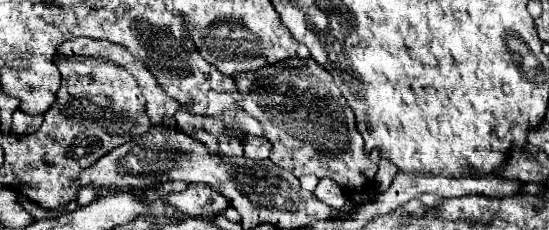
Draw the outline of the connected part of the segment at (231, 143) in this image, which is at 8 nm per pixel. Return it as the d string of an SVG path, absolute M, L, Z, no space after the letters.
M182 106L174 114L174 120L176 120L176 126L178 126L180 132L184 132L190 138L202 142L214 154L218 152L222 156L232 156L232 158L244 156L240 140L232 140L232 136L228 136L228 128L224 128L222 120L216 120L212 116L194 114L186 106Z

